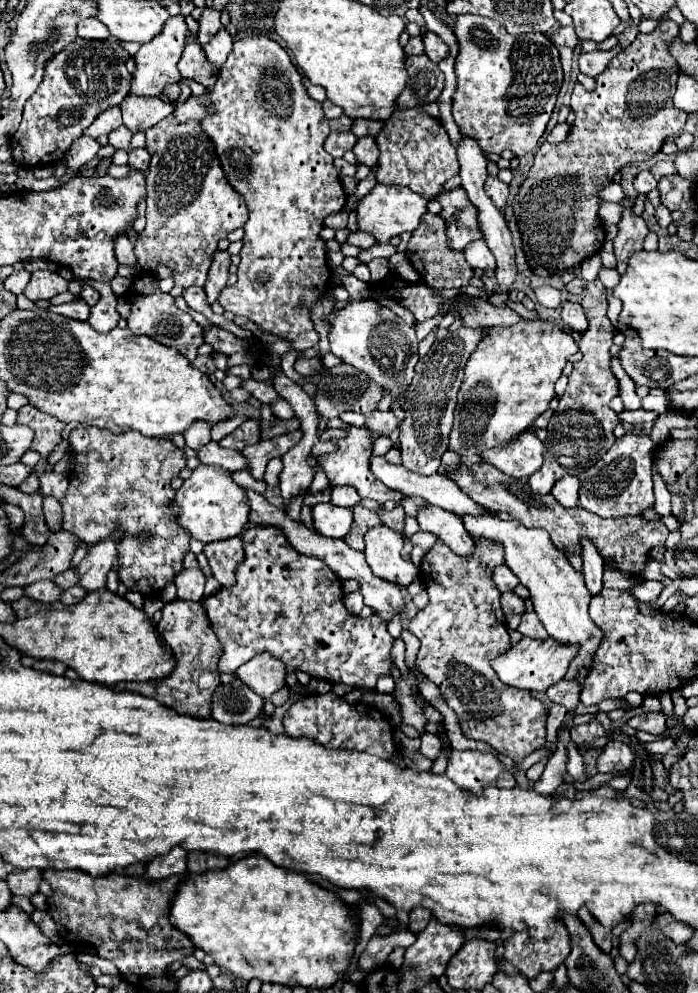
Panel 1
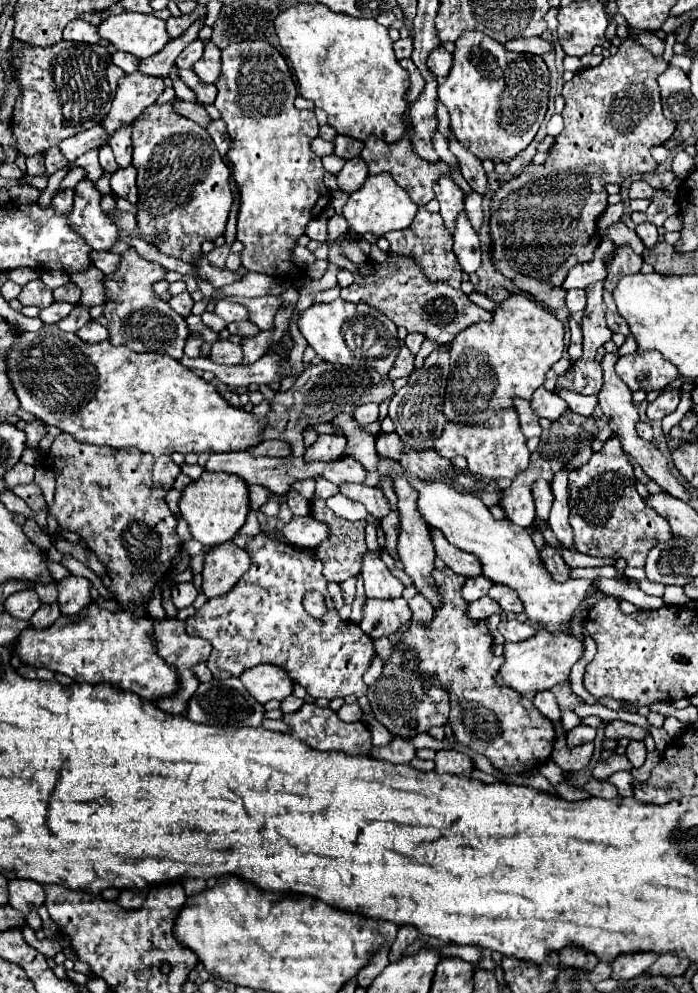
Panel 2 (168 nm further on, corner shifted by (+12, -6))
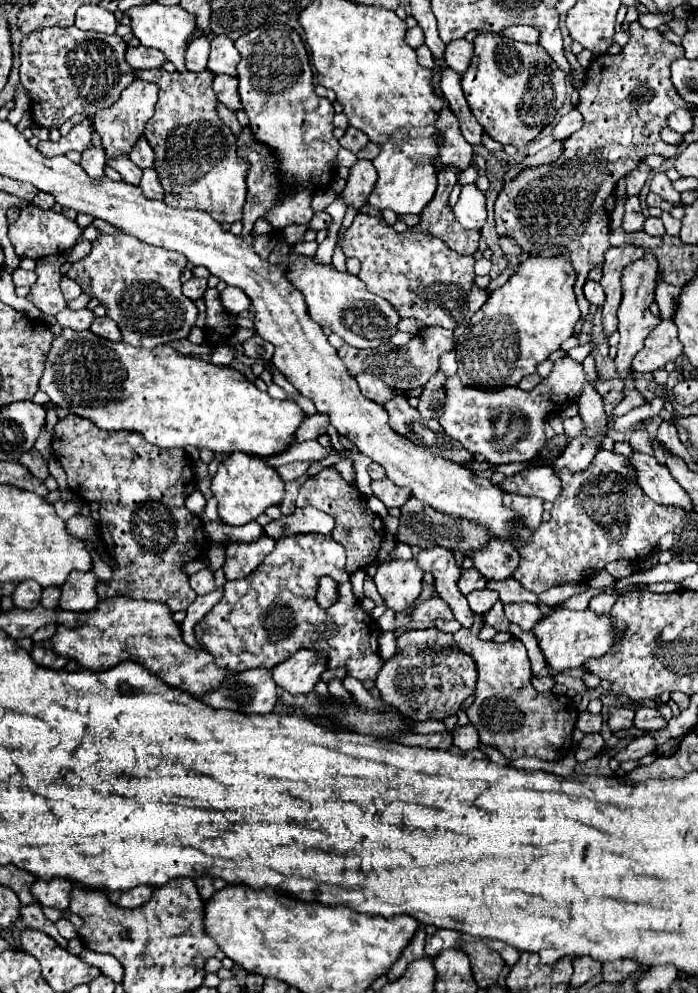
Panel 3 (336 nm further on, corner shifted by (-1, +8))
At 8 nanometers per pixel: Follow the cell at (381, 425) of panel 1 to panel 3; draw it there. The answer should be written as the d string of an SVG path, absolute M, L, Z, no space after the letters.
M360 373L360 377L356 377L364 397L368 397L370 401L376 401L376 403L386 403L388 399L392 399L392 393L398 393L394 389L390 389L388 385L384 385L378 377L372 377L368 373Z

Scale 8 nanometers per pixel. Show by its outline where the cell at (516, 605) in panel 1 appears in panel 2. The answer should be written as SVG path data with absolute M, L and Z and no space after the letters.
M481 597L481 599L473 601L473 603L469 603L467 613L469 613L473 619L489 619L491 615L501 613L501 607L499 607L499 603L495 603L495 599L491 599L491 597Z

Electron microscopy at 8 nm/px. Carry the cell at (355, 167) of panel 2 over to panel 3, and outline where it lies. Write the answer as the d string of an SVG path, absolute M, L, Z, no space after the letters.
M358 161L352 169L350 169L350 177L346 181L344 191L340 193L340 197L344 199L346 207L354 207L356 211L360 211L366 201L368 195L372 193L376 185L376 169L370 161Z

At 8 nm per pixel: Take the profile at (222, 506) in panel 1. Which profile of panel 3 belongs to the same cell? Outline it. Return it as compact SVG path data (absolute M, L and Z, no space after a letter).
M232 453L222 459L212 479L212 495L218 501L218 515L228 525L244 525L262 515L270 505L280 505L284 499L284 481L278 471L266 465L260 457Z

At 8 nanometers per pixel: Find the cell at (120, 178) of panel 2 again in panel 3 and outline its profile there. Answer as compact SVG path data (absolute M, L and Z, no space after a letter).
M144 169L140 189L150 199L164 199L164 189L162 189L162 185L158 181L158 173L154 169Z

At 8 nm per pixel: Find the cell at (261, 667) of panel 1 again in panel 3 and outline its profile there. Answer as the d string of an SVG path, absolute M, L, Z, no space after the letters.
M300 649L286 661L278 663L272 669L272 673L280 689L292 695L300 695L300 693L310 693L314 689L326 667L328 667L328 657L312 649Z

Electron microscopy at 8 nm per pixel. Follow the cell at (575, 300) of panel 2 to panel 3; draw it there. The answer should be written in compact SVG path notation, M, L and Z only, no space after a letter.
M586 281L586 285L584 285L584 295L586 295L586 299L588 299L594 307L602 307L602 305L604 305L604 291L602 291L600 283Z

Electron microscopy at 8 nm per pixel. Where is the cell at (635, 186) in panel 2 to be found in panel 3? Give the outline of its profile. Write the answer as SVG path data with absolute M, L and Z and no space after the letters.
M656 173L650 181L650 191L658 193L668 203L680 203L680 193L672 187L670 179L664 173Z

